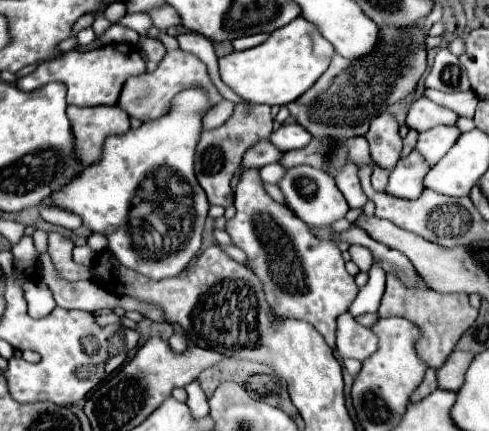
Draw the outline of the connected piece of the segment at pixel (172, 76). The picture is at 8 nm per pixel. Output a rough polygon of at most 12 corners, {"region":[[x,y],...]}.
{"region":[[181,49],[167,51],[157,71],[129,77],[119,105],[141,121],[169,111],[189,87],[219,91],[207,67]]}

